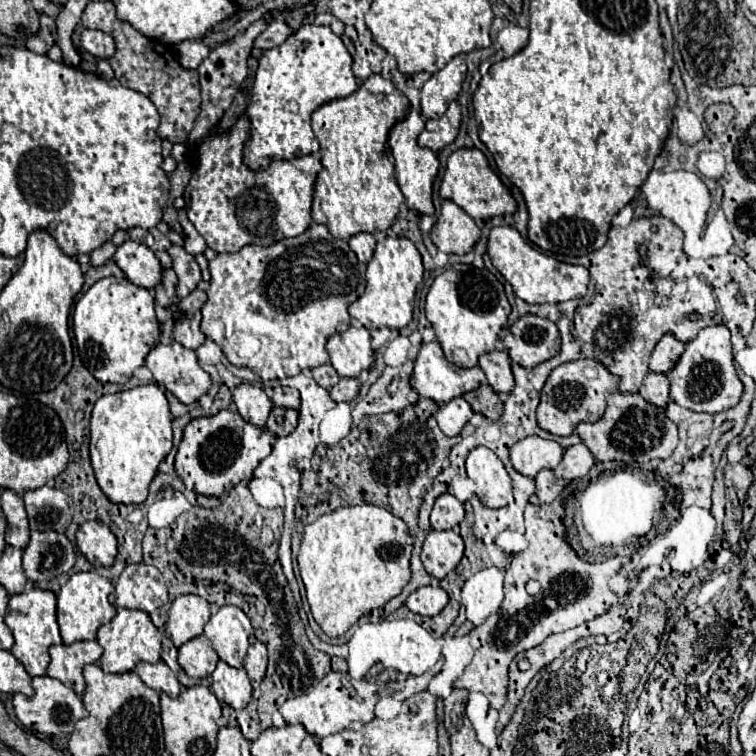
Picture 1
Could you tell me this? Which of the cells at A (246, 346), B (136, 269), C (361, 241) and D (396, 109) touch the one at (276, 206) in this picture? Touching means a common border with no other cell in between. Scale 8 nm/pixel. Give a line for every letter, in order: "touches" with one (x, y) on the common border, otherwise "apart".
A: touches (269, 244)
B: apart
C: apart
D: touches (313, 187)

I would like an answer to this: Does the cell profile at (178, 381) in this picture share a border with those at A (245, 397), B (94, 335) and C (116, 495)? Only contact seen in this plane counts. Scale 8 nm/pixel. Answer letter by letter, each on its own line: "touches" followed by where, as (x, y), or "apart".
A: apart
B: touches (149, 352)
C: touches (159, 384)

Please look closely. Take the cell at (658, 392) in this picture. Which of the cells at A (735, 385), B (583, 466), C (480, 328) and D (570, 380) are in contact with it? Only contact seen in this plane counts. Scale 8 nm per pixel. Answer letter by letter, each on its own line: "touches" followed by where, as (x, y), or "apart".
A: touches (670, 386)
B: apart
C: apart
D: apart

